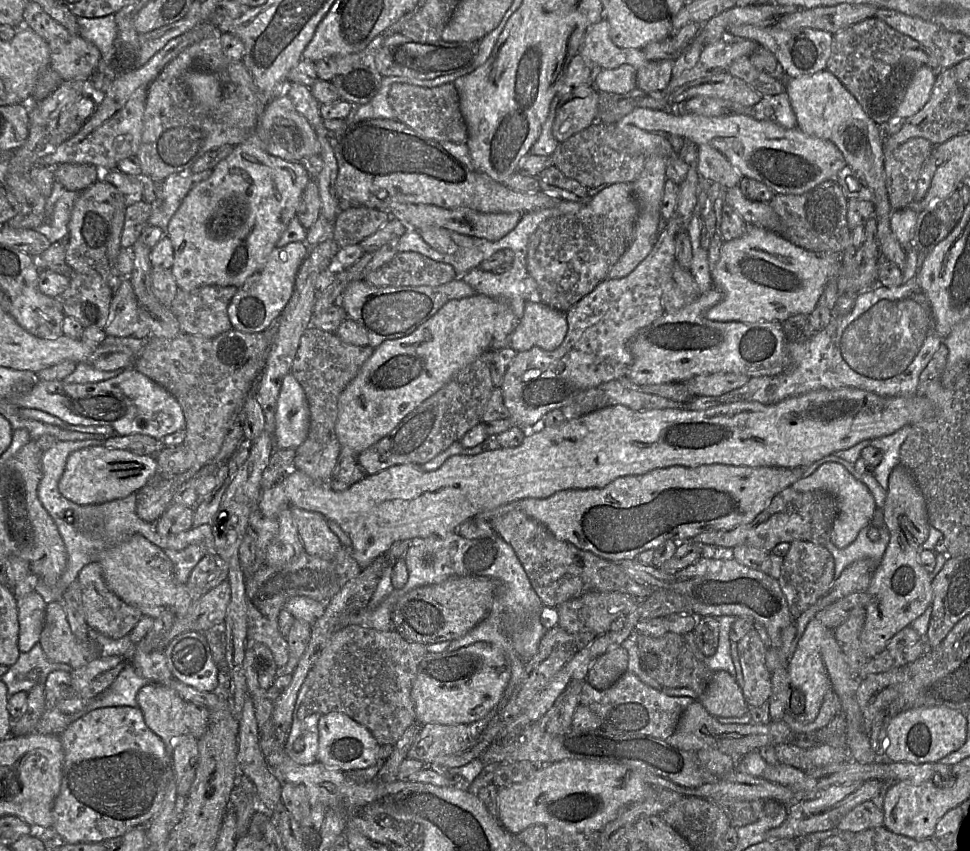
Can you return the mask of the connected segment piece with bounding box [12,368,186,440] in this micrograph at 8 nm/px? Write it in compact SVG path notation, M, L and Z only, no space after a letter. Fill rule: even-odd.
M136 368L124 369L114 378L95 383L37 380L26 392L13 397L12 402L19 409L42 410L72 425L107 425L119 436L142 434L161 440L186 426L182 408L175 397Z

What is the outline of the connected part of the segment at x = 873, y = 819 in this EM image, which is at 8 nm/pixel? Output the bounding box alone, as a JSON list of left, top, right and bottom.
[836,800,883,833]

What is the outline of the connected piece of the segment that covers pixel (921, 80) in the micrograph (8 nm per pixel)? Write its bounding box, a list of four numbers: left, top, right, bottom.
[894,66,937,119]

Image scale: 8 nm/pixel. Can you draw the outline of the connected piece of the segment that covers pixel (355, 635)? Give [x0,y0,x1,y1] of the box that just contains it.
[298,625,426,746]

